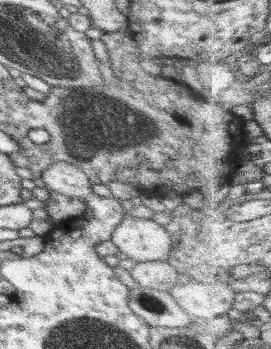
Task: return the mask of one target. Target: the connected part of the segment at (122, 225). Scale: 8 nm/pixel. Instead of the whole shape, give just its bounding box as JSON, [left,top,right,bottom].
[109,215,171,263]

